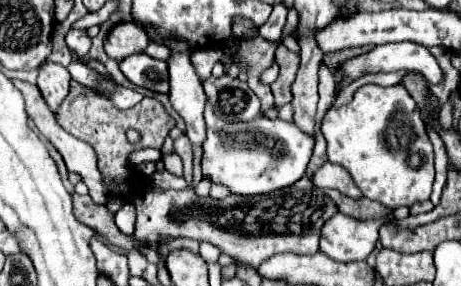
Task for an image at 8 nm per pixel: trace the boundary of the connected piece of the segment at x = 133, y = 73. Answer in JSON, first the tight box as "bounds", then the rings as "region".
{"bounds":[121,53,169,93],"region":[[[135,53],[121,61],[121,71],[133,85],[147,87],[157,93],[169,91],[169,75],[165,61],[153,59],[145,53]]]}

